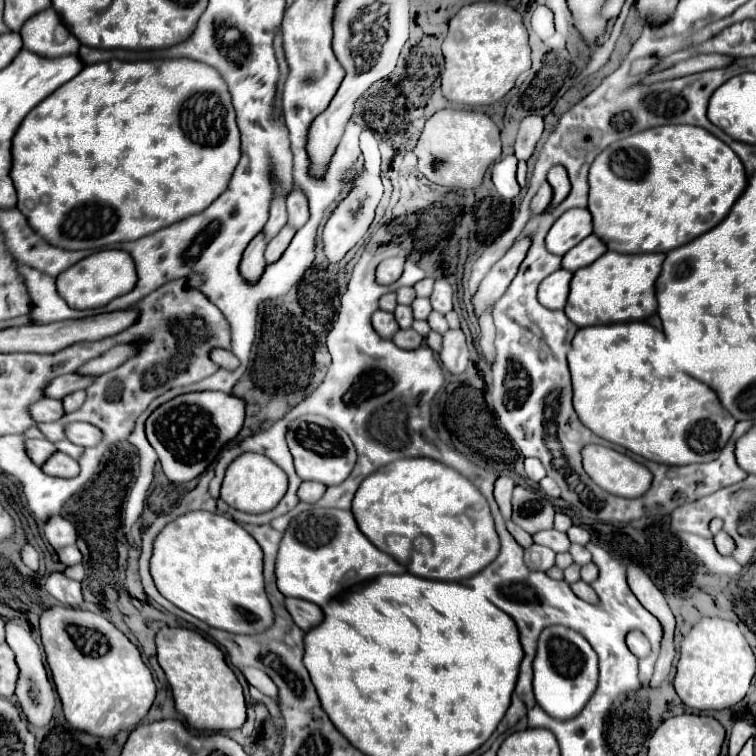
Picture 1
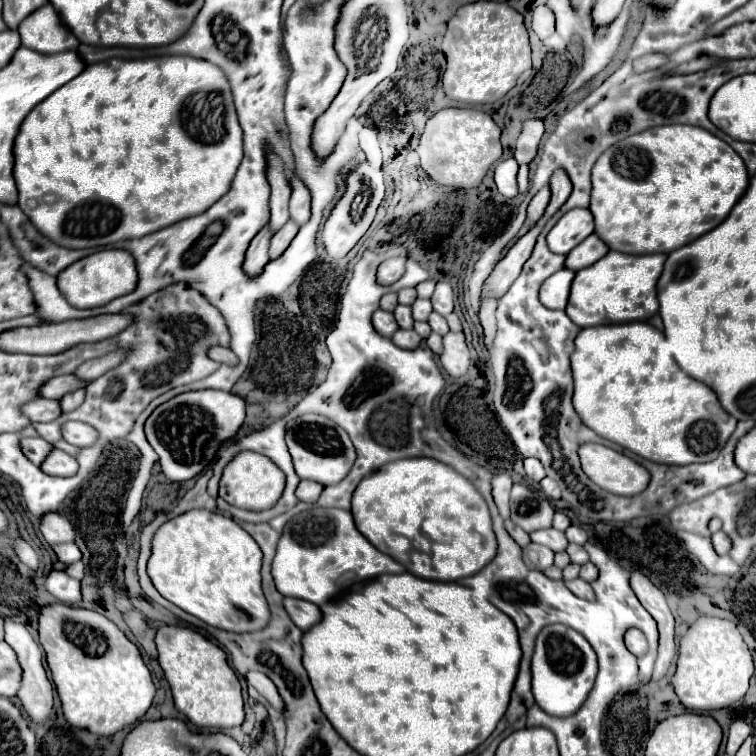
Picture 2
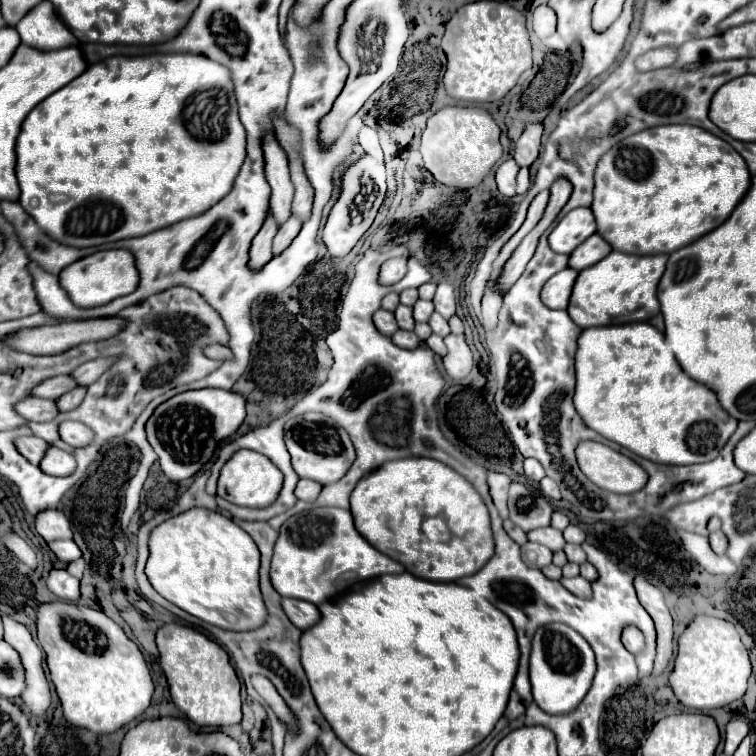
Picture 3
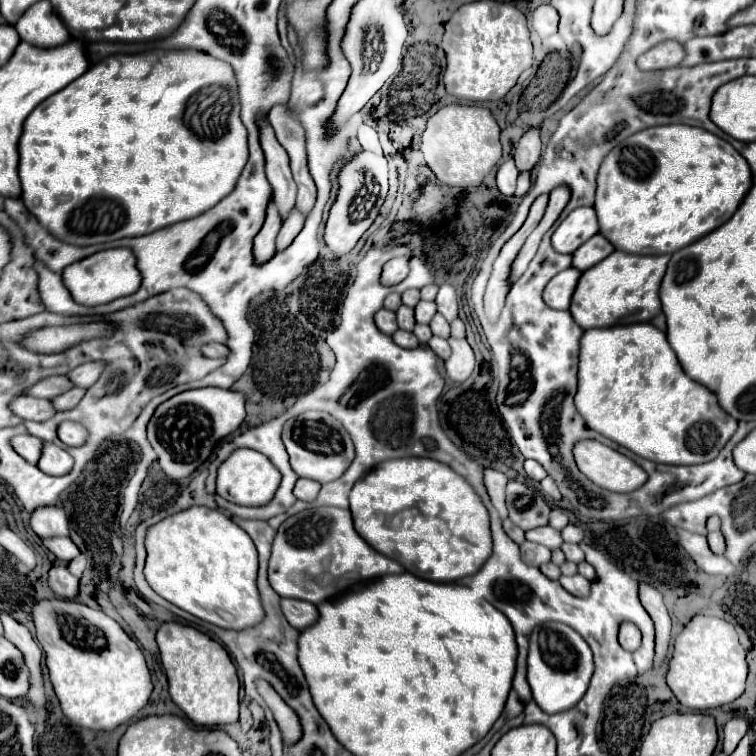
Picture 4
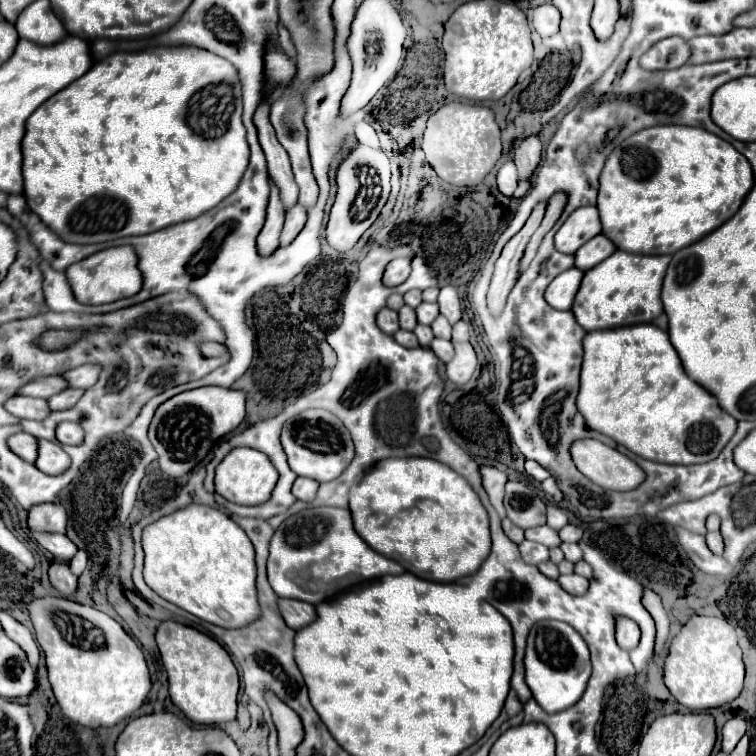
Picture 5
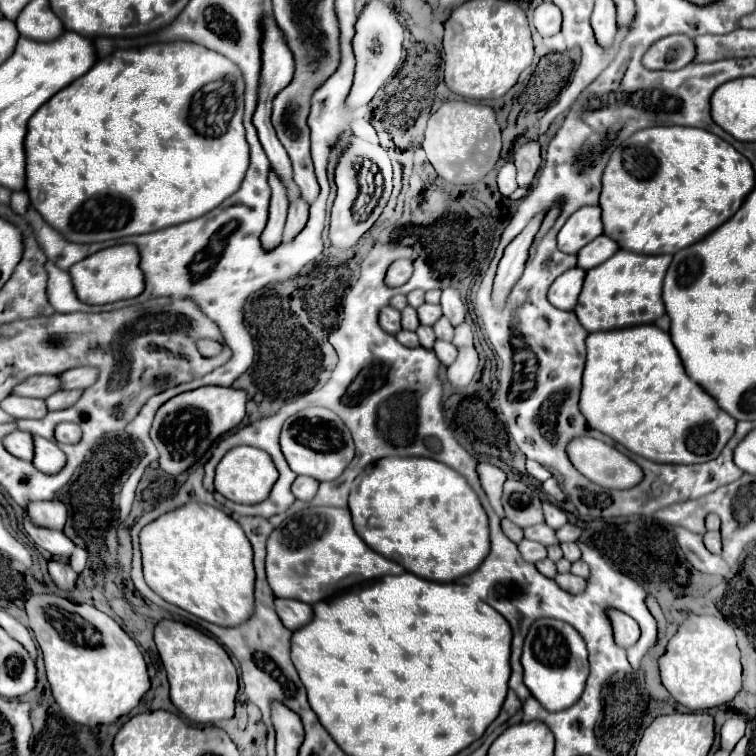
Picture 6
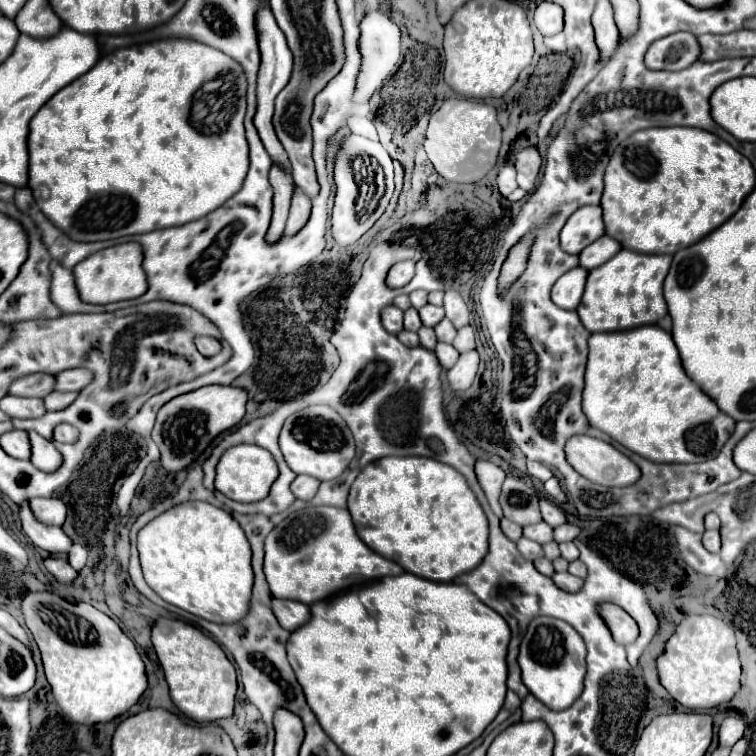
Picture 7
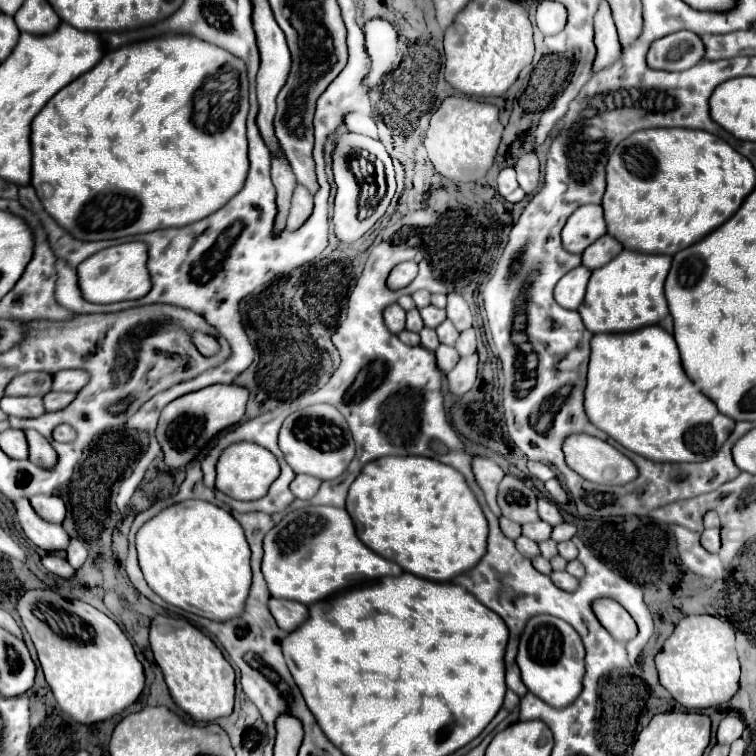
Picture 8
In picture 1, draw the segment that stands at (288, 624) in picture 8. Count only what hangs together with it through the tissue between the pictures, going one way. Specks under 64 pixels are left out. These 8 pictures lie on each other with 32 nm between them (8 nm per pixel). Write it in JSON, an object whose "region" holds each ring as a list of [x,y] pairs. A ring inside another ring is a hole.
{"region":[[[286,598],[286,608],[290,612],[290,616],[294,618],[296,626],[300,626],[304,632],[312,630],[316,624],[320,624],[324,620],[324,614],[320,610],[320,606],[308,602],[308,600],[300,600],[300,598]]]}

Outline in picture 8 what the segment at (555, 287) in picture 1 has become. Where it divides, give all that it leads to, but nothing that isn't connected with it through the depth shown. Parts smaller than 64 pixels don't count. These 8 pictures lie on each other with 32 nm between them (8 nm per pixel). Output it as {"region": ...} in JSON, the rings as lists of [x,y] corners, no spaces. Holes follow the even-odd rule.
{"region":[[[578,266],[568,274],[564,274],[554,288],[554,300],[566,310],[576,310],[582,304],[588,276],[590,276],[590,270],[584,266]]]}

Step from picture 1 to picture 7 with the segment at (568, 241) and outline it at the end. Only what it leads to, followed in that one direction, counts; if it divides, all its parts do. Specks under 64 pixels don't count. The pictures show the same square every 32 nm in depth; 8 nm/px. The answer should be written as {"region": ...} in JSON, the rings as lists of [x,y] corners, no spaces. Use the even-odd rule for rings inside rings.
{"region":[[[582,206],[564,224],[560,232],[560,248],[568,254],[580,254],[582,248],[592,244],[602,234],[604,234],[602,208]]]}

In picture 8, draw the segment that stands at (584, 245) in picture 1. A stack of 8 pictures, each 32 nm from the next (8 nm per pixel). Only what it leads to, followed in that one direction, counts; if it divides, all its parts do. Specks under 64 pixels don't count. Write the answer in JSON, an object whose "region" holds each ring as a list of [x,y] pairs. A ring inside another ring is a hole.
{"region":[[[604,234],[604,236],[600,236],[600,240],[596,240],[594,244],[590,244],[590,246],[582,252],[582,266],[590,268],[590,270],[600,268],[600,266],[604,266],[608,260],[612,260],[614,256],[618,256],[620,252],[622,252],[622,244],[620,244],[616,238]]]}

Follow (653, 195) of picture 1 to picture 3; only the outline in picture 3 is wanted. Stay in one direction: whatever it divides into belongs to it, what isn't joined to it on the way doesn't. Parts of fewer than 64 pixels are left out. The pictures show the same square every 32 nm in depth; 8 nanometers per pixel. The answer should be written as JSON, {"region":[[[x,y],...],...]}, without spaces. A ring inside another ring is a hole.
{"region":[[[670,124],[670,126],[656,126],[656,128],[648,128],[642,130],[634,136],[624,138],[622,142],[618,142],[614,148],[610,148],[598,162],[596,172],[594,172],[594,200],[592,200],[592,212],[596,216],[596,224],[598,224],[598,234],[604,236],[604,240],[618,252],[626,252],[626,254],[672,254],[678,248],[698,240],[700,236],[708,234],[710,230],[718,228],[734,210],[734,206],[742,200],[742,196],[746,194],[750,186],[750,174],[748,168],[744,164],[744,158],[722,138],[710,134],[704,128],[698,126],[690,126],[690,124]]]}

